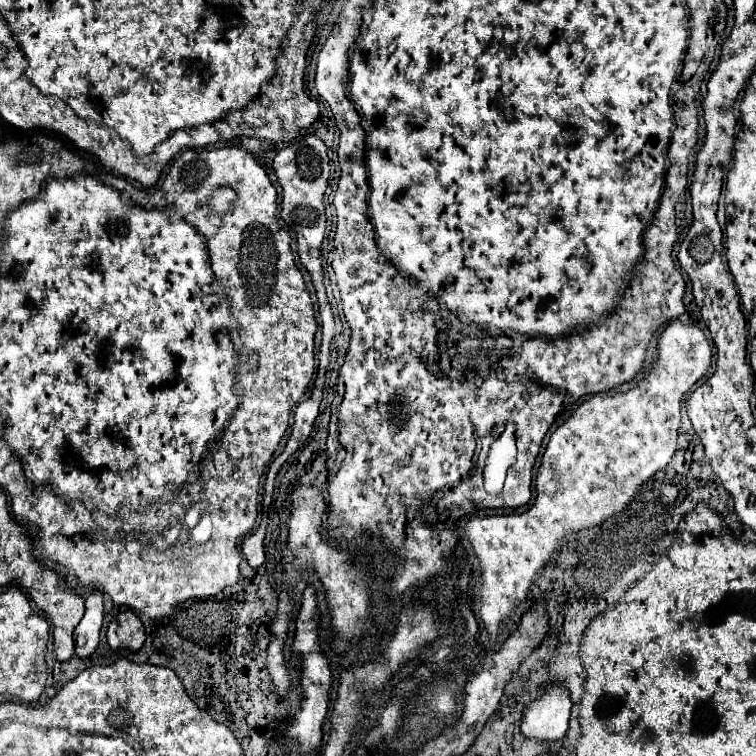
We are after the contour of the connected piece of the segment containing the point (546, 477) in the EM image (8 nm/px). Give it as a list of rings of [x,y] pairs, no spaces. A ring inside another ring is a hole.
[[[672,321],[658,339],[658,357],[648,377],[644,377],[636,387],[626,393],[614,395],[594,395],[584,401],[576,413],[560,425],[542,455],[542,465],[536,473],[536,503],[522,515],[494,515],[494,517],[472,517],[464,525],[464,533],[478,553],[478,563],[482,569],[480,587],[480,621],[488,635],[488,647],[496,643],[502,623],[512,615],[512,611],[522,605],[530,593],[534,581],[542,575],[542,569],[552,561],[554,553],[568,545],[572,533],[582,529],[598,527],[606,519],[618,515],[634,499],[638,487],[646,483],[654,473],[666,469],[676,453],[678,429],[680,429],[680,409],[682,397],[694,383],[706,375],[712,359],[712,349],[696,325],[686,325],[682,321]]]

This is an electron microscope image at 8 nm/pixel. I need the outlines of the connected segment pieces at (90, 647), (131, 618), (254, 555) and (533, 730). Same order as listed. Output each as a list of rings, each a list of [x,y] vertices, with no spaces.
[[[98,591],[90,593],[86,599],[86,613],[82,621],[78,623],[74,631],[74,643],[76,643],[76,657],[86,659],[92,655],[98,647],[100,641],[100,629],[102,629],[102,619],[104,619],[104,605],[102,605],[102,595]]]
[[[124,611],[120,613],[106,631],[108,637],[108,645],[118,651],[118,649],[128,649],[128,651],[138,651],[146,639],[144,635],[144,627],[142,621],[132,613],[132,611]]]
[[[262,522],[250,537],[244,539],[242,553],[246,555],[248,565],[254,569],[258,569],[264,563],[264,525]]]
[[[556,685],[546,687],[544,695],[524,711],[520,727],[522,735],[538,743],[562,741],[568,731],[570,707],[572,703],[566,689],[558,689]]]

